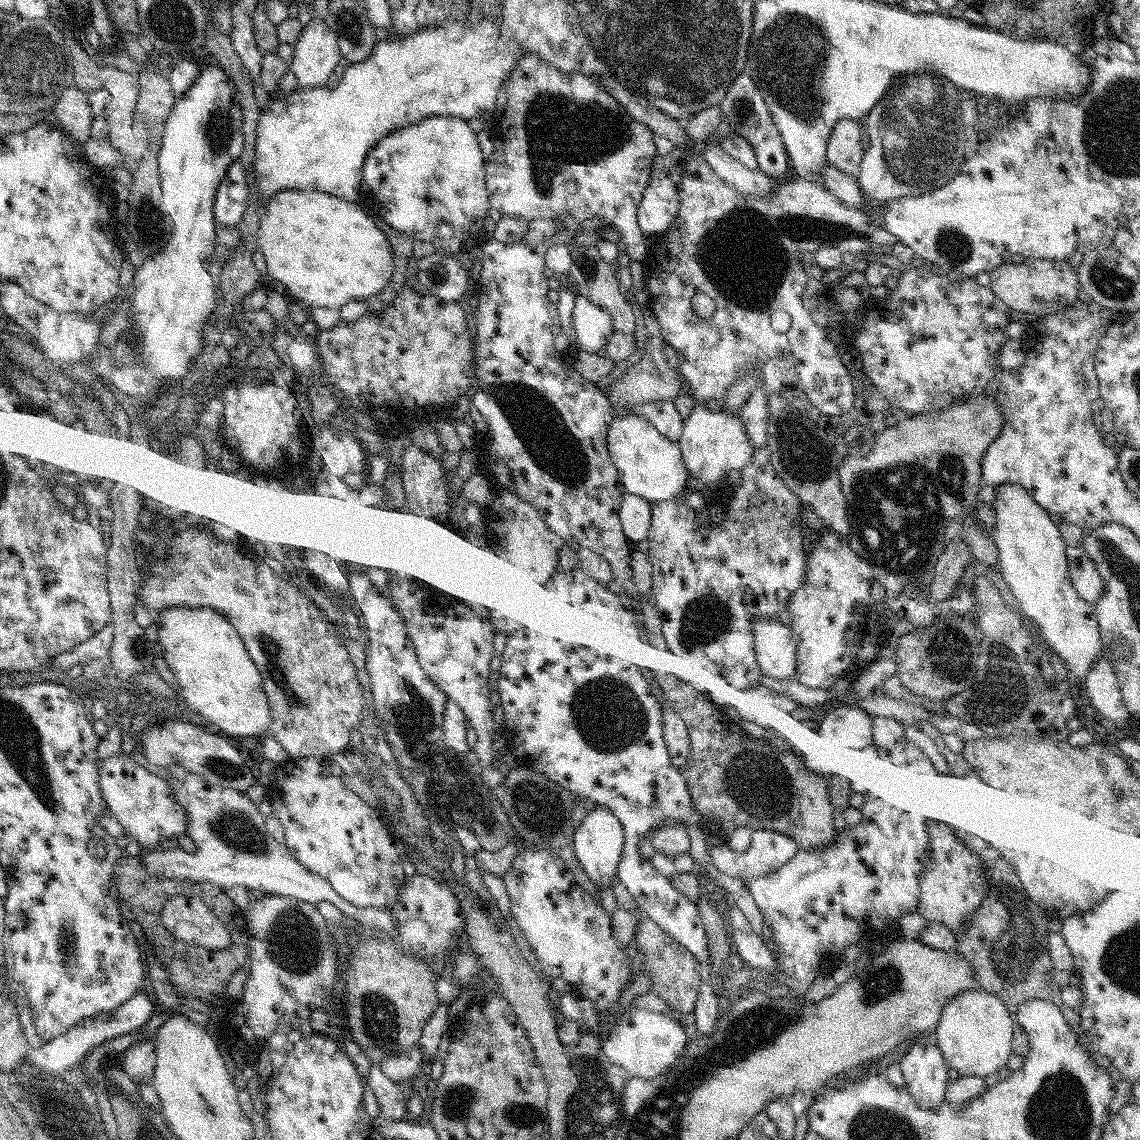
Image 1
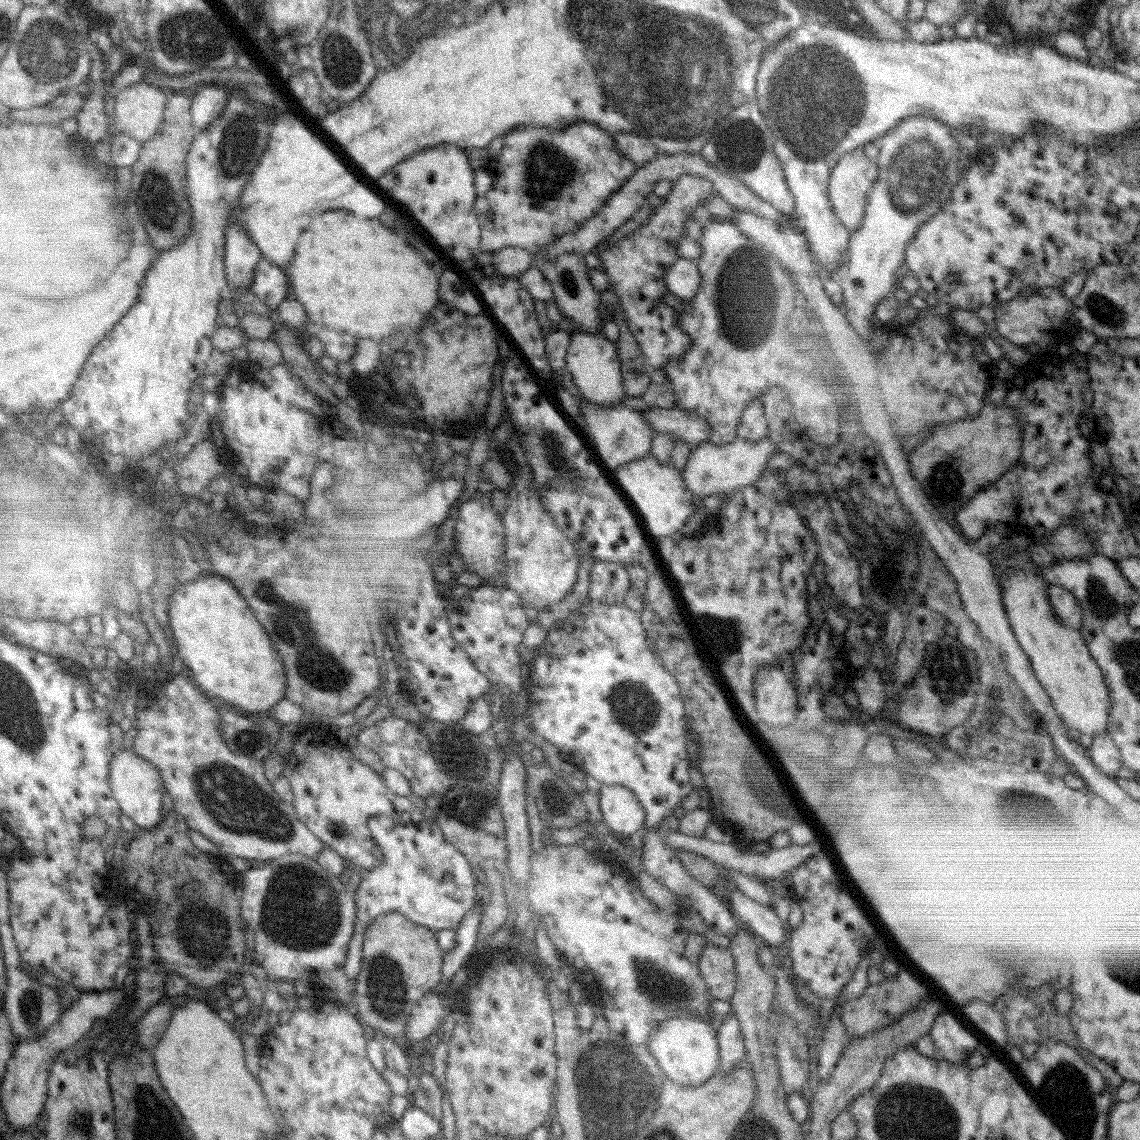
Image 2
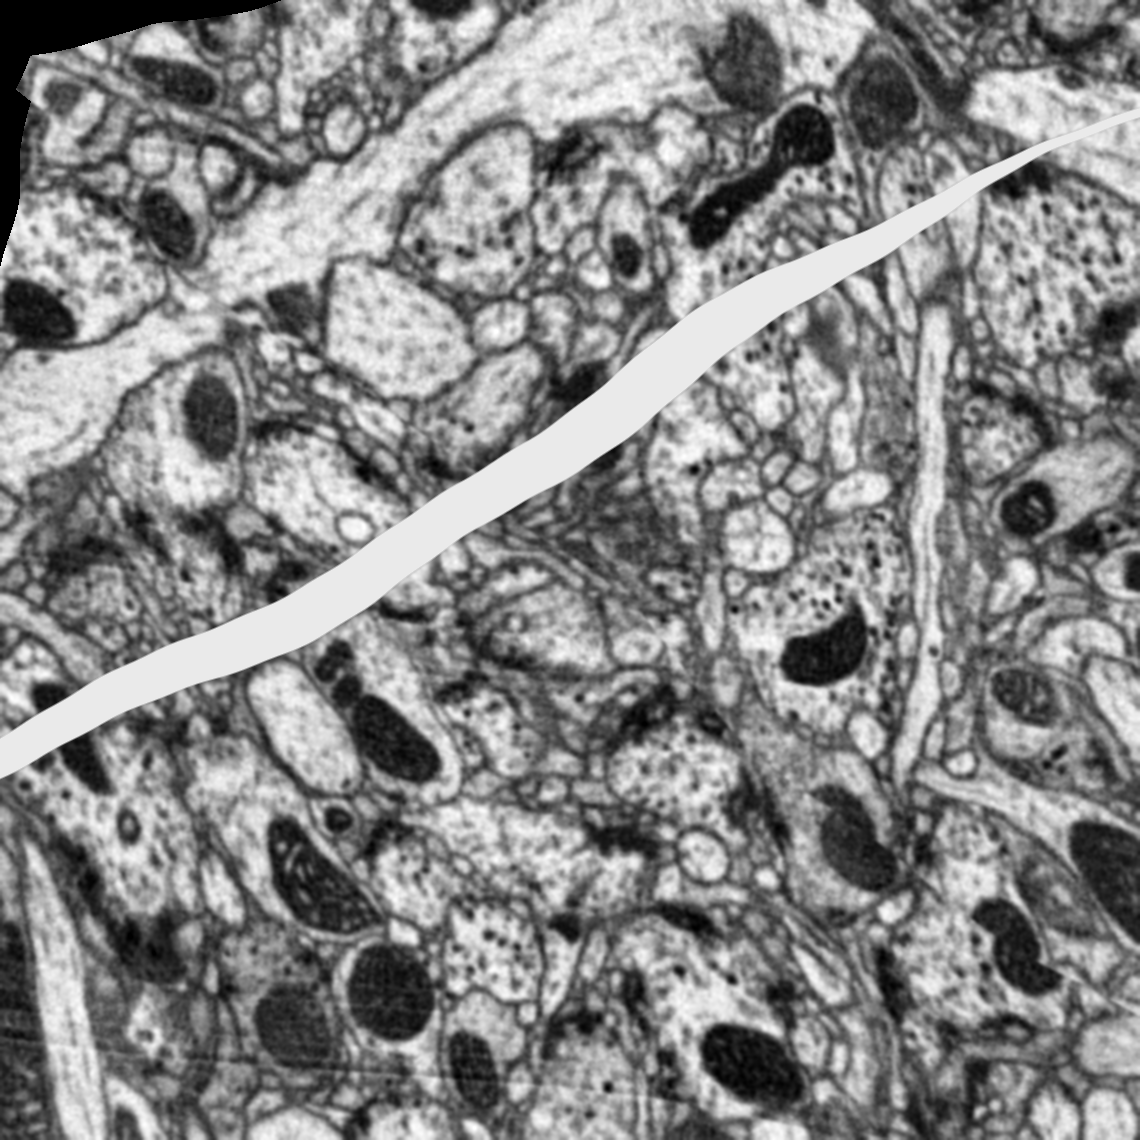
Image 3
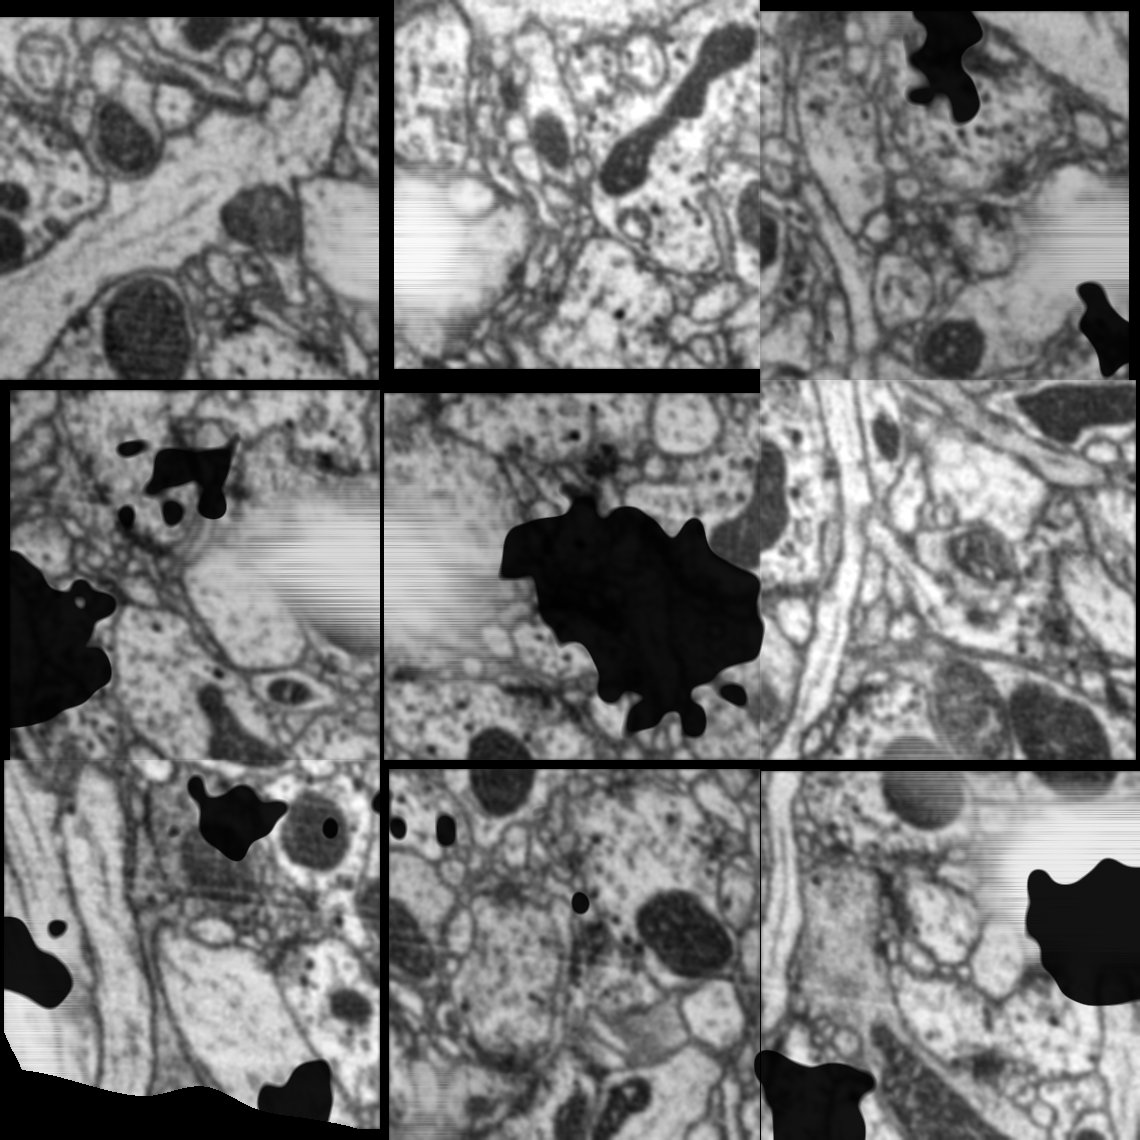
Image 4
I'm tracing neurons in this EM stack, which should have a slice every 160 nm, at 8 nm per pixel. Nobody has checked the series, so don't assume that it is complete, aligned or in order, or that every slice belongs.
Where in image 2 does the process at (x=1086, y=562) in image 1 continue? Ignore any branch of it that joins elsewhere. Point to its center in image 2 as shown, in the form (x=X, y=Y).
(x=1066, y=605)

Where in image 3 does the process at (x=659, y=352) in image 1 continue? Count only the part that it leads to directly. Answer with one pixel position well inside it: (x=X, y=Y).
(x=803, y=478)

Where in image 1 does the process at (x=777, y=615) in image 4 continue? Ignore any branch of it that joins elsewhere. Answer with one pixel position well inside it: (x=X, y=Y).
(x=774, y=647)

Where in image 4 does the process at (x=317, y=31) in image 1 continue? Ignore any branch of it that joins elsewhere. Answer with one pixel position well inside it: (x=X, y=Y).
(x=285, y=68)

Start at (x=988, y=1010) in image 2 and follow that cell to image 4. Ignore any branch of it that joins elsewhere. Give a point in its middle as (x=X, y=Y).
(x=998, y=962)

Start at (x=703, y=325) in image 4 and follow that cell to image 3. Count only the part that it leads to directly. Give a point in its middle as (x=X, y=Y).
(x=732, y=484)

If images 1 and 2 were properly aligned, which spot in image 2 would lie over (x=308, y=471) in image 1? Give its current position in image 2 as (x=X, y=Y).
(x=299, y=476)

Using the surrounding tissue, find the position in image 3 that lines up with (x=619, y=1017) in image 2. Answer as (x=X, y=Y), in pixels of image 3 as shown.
(x=699, y=1084)

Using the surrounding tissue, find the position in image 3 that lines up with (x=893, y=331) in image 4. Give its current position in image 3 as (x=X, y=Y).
(x=984, y=478)

